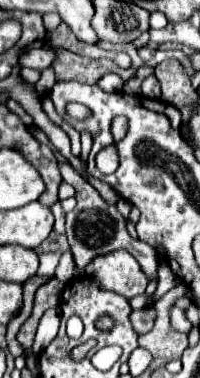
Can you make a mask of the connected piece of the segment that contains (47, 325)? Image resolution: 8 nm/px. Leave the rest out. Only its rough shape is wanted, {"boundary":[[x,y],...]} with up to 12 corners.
{"boundary":[[49,309],[41,317],[33,353],[45,349],[59,331],[59,311]]}

